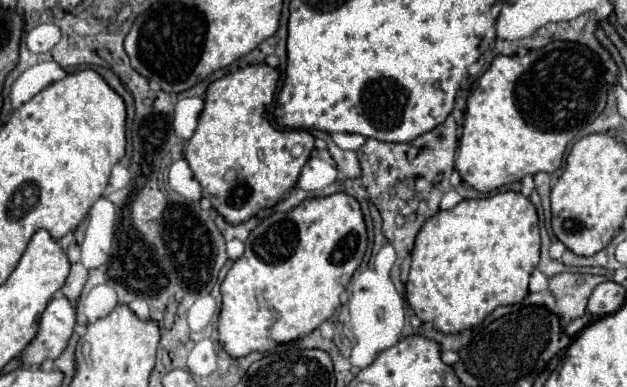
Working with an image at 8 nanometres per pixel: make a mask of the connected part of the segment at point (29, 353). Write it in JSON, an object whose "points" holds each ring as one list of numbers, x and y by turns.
{"points":[[58,296,46,306,36,338,22,350,22,366,36,366,44,360,54,360,66,348,68,338,74,332,76,310,70,306,70,300]]}

